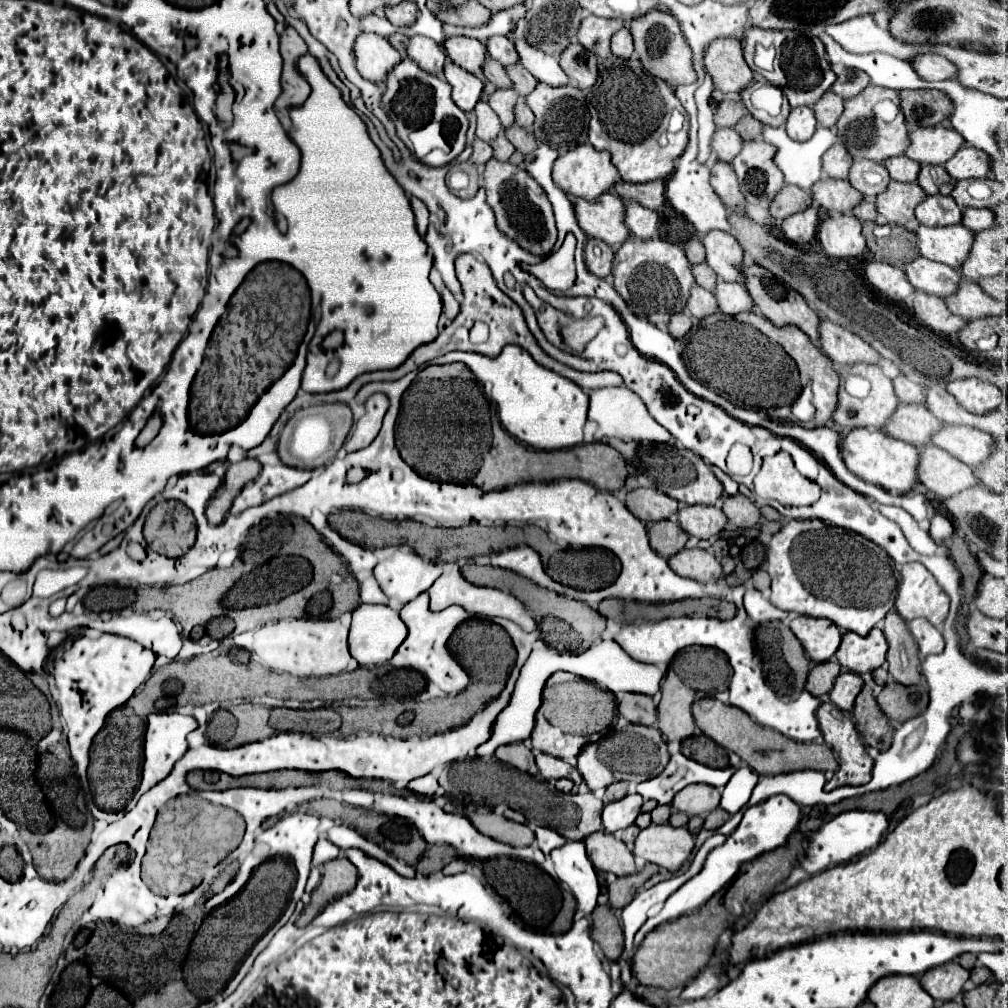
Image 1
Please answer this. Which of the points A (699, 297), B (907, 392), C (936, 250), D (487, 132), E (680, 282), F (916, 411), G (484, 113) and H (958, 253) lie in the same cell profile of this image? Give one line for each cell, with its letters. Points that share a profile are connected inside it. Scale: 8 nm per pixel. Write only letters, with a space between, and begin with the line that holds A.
A
B
C H
D G
E
F

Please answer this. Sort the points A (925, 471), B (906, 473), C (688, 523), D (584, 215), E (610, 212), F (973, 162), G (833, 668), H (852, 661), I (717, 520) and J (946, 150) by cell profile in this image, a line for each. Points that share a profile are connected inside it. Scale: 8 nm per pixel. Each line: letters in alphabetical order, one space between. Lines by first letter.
A
B
C I
D E
F
G
H
J

